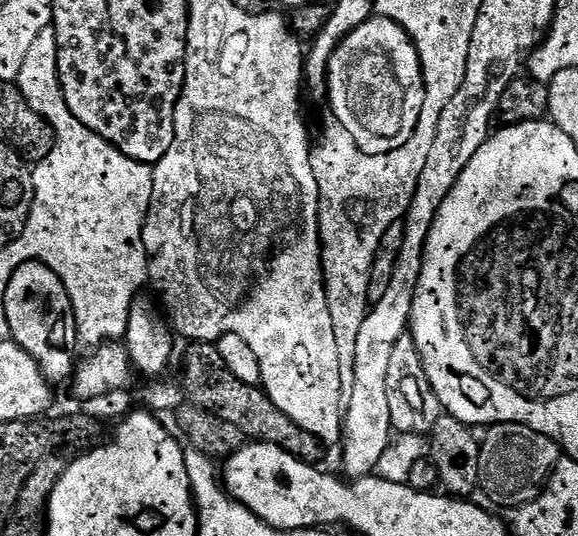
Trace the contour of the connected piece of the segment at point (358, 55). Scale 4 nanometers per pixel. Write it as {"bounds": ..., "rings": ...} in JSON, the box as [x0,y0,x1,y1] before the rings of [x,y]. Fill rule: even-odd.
{"bounds":[327,16,424,154],"rings":[[[374,16],[359,24],[337,45],[329,61],[327,99],[332,117],[368,154],[386,154],[411,140],[424,95],[421,57],[408,32],[390,18]]]}

